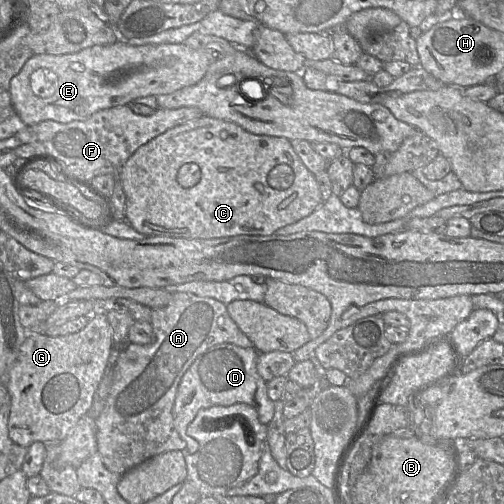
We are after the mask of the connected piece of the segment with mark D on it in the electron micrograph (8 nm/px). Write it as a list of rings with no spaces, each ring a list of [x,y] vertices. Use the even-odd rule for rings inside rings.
[[[223,343],[213,346],[199,357],[184,375],[175,400],[174,415],[177,418],[178,430],[186,440],[190,454],[200,449],[199,442],[188,434],[188,429],[201,409],[244,403],[259,412],[264,425],[271,423],[275,416],[276,402],[269,398],[268,384],[258,372],[259,357],[260,353],[255,348]]]

